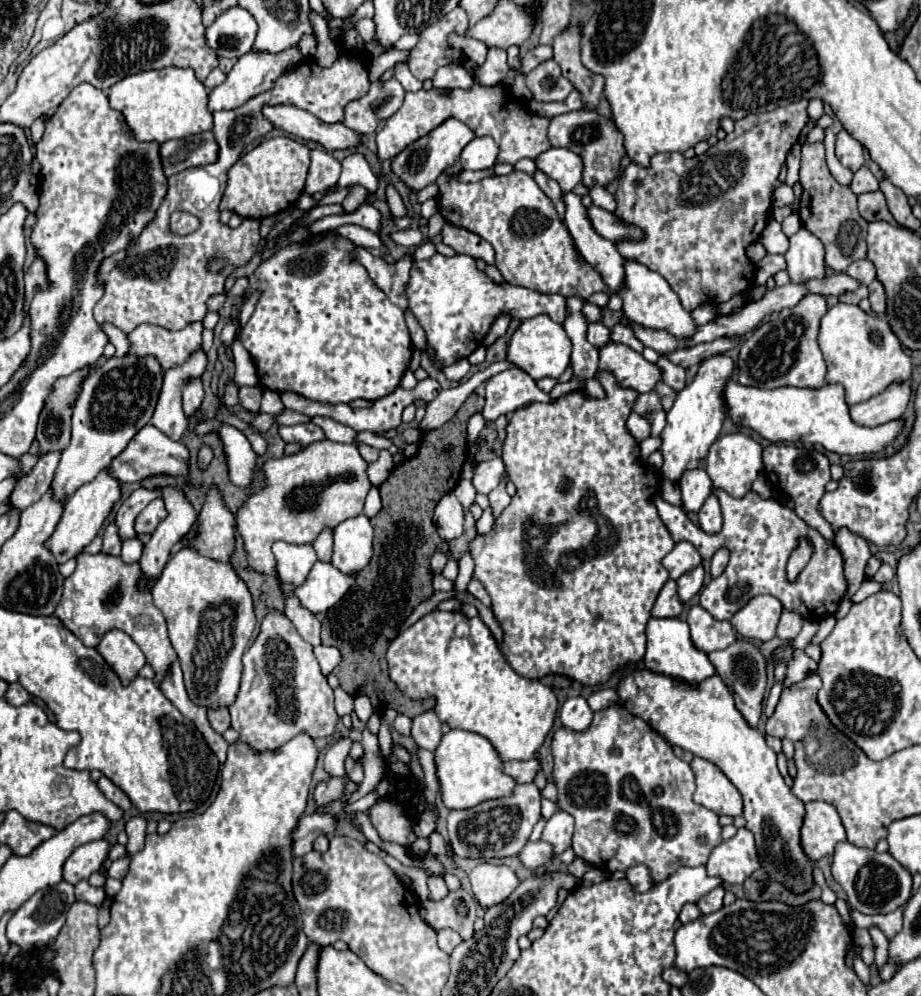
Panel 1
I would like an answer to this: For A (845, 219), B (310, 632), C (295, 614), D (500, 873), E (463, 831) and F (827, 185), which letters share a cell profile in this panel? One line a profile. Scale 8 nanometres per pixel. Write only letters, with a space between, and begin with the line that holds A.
A F
B C
D
E

